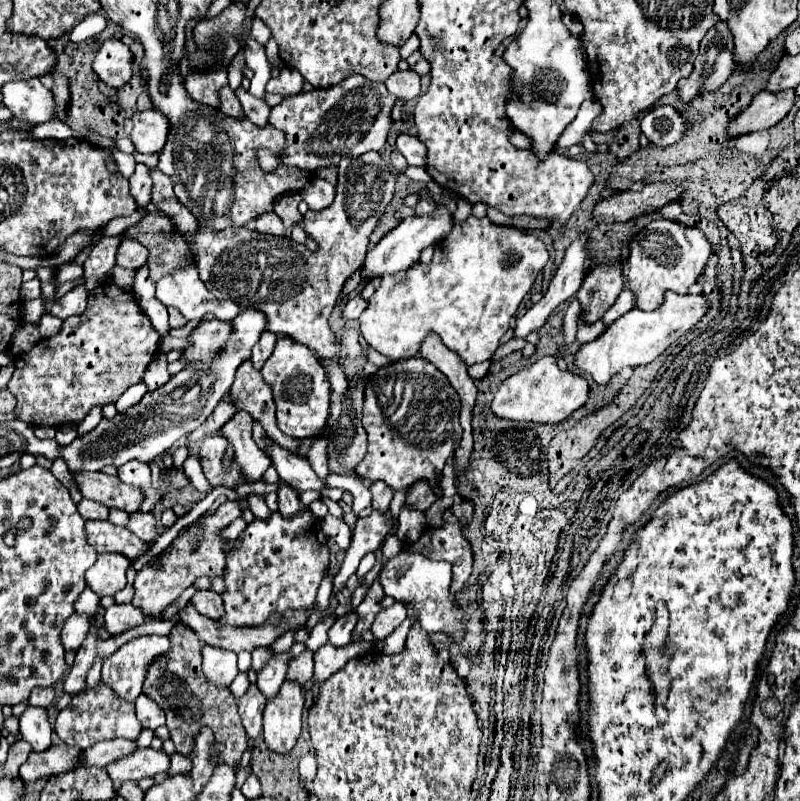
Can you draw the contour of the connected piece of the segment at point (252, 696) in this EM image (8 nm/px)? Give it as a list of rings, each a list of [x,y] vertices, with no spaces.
[[[249,686],[249,690],[239,698],[239,716],[243,720],[245,732],[249,738],[257,738],[263,730],[263,708],[265,708],[265,696],[257,690],[257,686]]]

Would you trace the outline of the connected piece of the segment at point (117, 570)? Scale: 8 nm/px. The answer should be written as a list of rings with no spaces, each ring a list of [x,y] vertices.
[[[101,554],[85,574],[87,588],[91,588],[97,596],[113,596],[127,584],[127,566],[129,560],[123,558],[123,554]]]

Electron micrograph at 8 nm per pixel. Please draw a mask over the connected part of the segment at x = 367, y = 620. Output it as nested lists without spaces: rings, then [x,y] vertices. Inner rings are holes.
[[[375,580],[375,584],[371,586],[371,590],[367,592],[365,600],[363,600],[363,602],[359,604],[359,608],[357,608],[359,622],[357,622],[355,630],[353,630],[353,642],[359,642],[359,640],[361,640],[359,634],[361,634],[363,630],[369,630],[369,626],[373,624],[375,616],[377,616],[379,610],[381,610],[379,602],[381,602],[383,596],[385,596],[385,594],[383,594],[383,590],[381,590],[381,586],[379,586],[379,580]]]

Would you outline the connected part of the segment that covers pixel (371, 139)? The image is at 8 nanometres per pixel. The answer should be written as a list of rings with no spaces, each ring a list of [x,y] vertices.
[[[353,74],[331,88],[283,98],[281,104],[271,108],[269,116],[269,124],[281,130],[287,140],[285,150],[281,150],[281,162],[291,168],[315,172],[319,168],[339,166],[343,156],[383,150],[391,130],[391,106],[395,100],[385,84],[369,82],[361,74]]]

